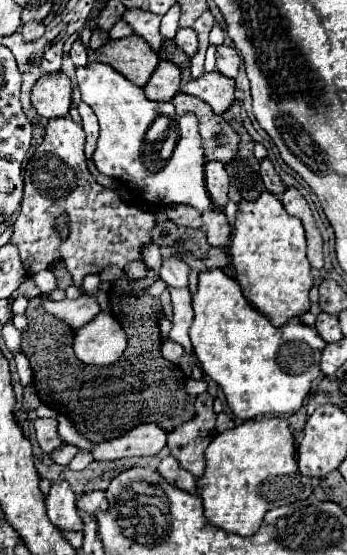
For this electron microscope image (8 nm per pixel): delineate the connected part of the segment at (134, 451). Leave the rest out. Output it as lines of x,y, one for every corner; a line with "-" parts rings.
143,423
133,427
127,435
93,445
95,461
115,461
123,457
145,457
157,455
167,443
167,433
163,433
155,423

